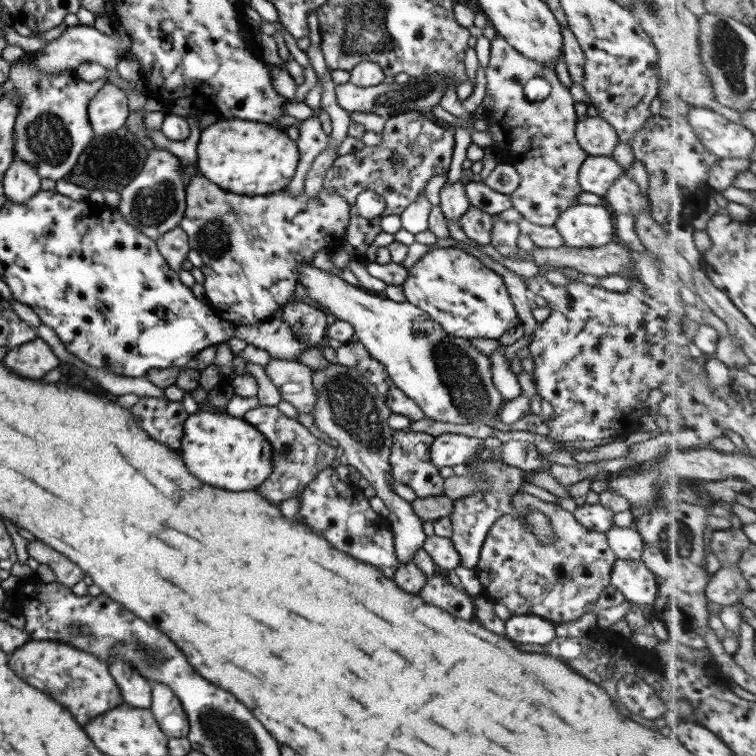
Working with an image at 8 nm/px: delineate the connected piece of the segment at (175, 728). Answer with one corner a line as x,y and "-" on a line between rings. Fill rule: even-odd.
152,682
152,714
168,738
188,736
189,722
182,703
169,686

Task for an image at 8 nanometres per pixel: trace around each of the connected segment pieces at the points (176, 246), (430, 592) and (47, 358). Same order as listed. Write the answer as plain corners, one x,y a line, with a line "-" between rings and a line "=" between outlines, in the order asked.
180,225
158,238
157,247
168,266
177,273
182,269
182,262
187,259
191,250
188,235
=
442,576
428,578
426,585
418,592
424,602
428,602
448,614
462,620
471,620
475,616
475,600
462,586
455,587
=
39,336
22,346
9,349
1,362
10,368
10,372
30,380
38,380
56,366
62,365
50,346

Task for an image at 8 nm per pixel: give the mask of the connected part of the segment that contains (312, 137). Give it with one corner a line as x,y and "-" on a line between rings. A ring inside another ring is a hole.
316,115
302,120
299,126
299,138
297,140
298,152
300,152
299,164
286,190
294,197
301,194
306,183
307,173
311,170
314,158
324,152
330,144
330,137
322,131
320,119

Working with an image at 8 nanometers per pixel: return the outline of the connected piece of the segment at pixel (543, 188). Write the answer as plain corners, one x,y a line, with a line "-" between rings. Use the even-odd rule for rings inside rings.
499,35
491,40
490,62
488,62
485,70
486,95
490,96
494,105
486,110
485,115
486,126
488,126
485,131
494,140
490,147
498,152
496,158
498,158
499,164
512,164
520,175
520,184
510,194
512,208
516,208
524,219
534,224
555,226
560,213
577,204
576,198
583,191
578,183
579,169
588,157
576,138
576,123
578,123
579,118
575,114
575,102
570,95
569,88
560,83
555,74
555,68
539,64
523,56
-
534,77
546,79
552,86
550,96
539,103
528,101
524,95
525,84

